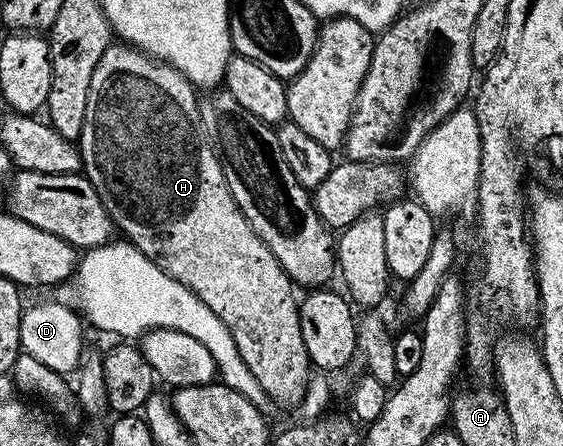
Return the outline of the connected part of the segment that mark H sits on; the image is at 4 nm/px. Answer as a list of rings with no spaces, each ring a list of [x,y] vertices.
[[[113,41],[109,43],[106,53],[102,53],[102,61],[98,61],[98,65],[94,65],[94,77],[90,81],[90,97],[86,97],[86,121],[82,121],[82,133],[78,140],[82,174],[85,179],[90,181],[90,185],[94,185],[102,205],[108,211],[108,216],[111,217],[119,234],[144,253],[154,265],[164,270],[175,281],[181,282],[187,289],[192,290],[222,320],[226,329],[230,329],[230,333],[234,337],[234,345],[238,349],[242,361],[248,372],[254,373],[255,379],[262,385],[265,396],[271,402],[273,399],[276,403],[299,405],[308,392],[310,364],[306,345],[302,341],[298,295],[292,292],[294,284],[285,275],[282,265],[274,257],[274,253],[270,253],[270,249],[260,240],[258,233],[254,233],[254,229],[238,209],[238,205],[230,193],[230,185],[226,185],[226,177],[222,173],[220,158],[216,156],[213,144],[202,134],[201,128],[198,126],[199,123],[198,91],[186,76],[178,73],[169,63],[153,59],[138,47],[130,47],[123,41]]]

